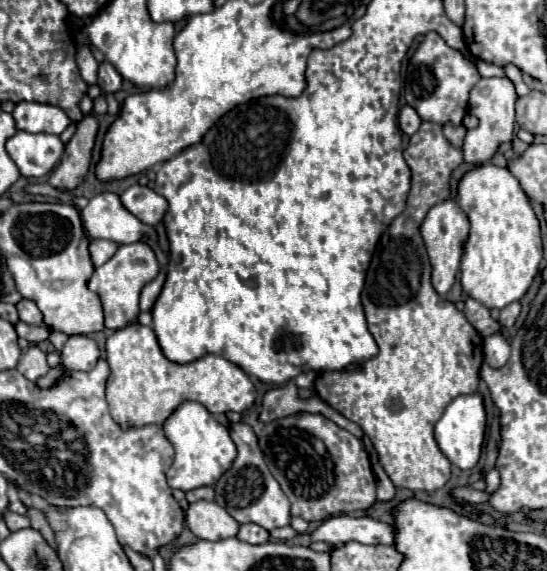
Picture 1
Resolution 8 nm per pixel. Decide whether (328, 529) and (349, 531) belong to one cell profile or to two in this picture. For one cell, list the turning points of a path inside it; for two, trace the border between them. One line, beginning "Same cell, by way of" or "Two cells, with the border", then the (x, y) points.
Same cell, by way of (342, 530)

